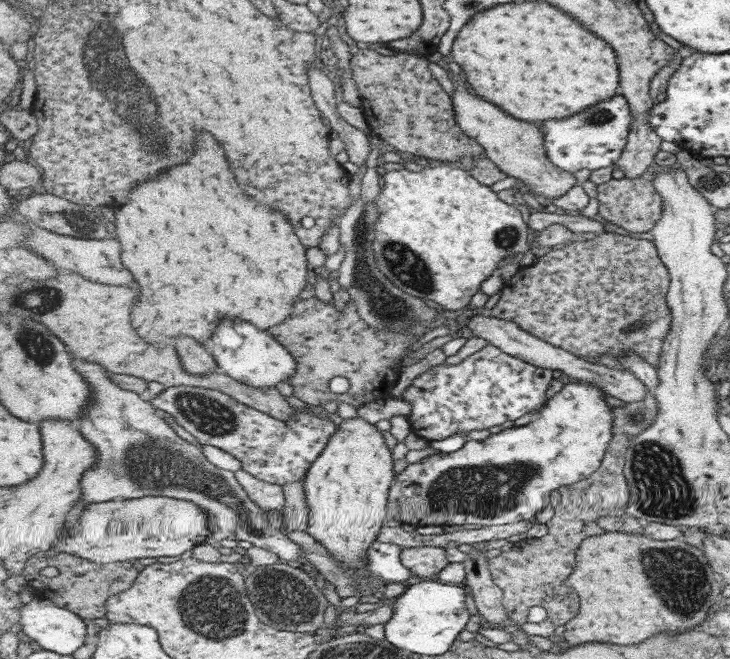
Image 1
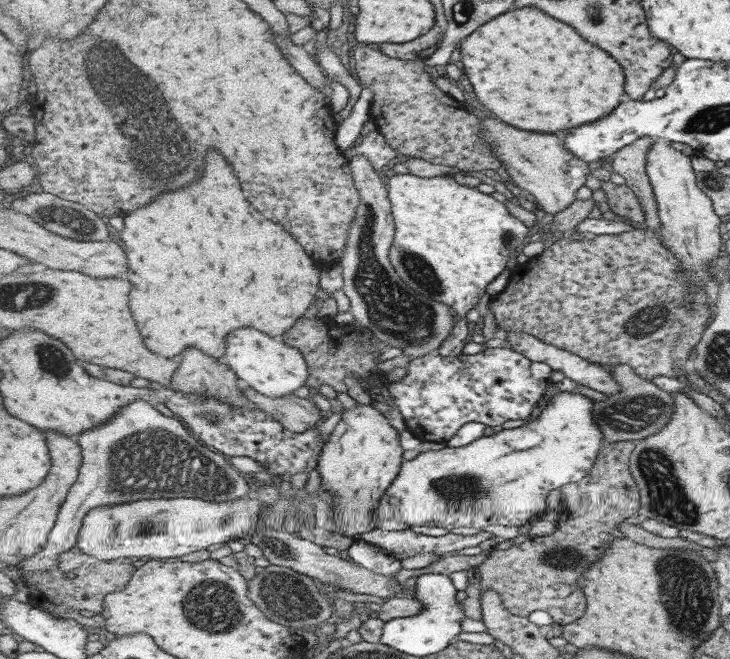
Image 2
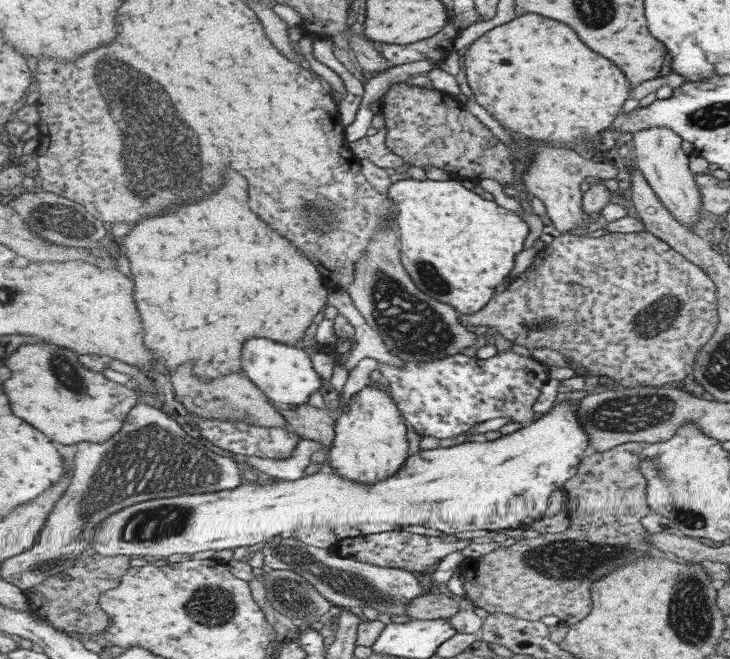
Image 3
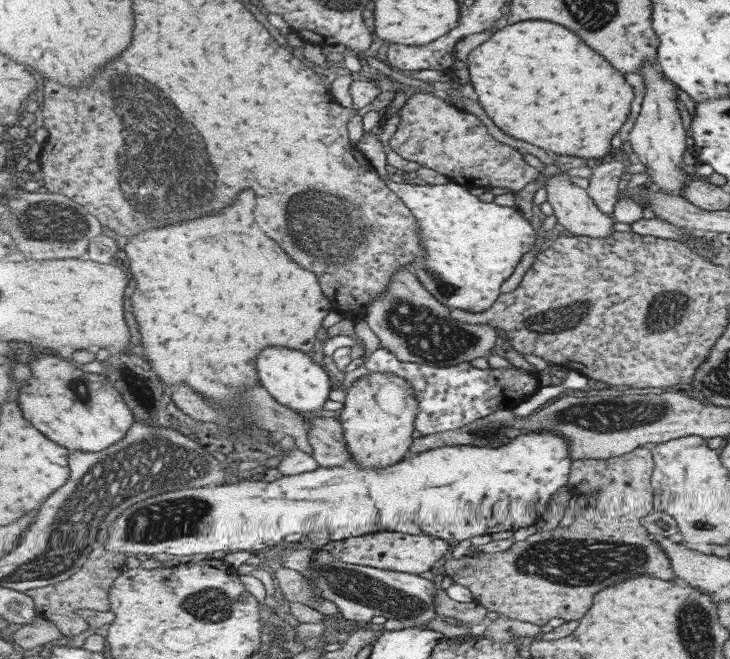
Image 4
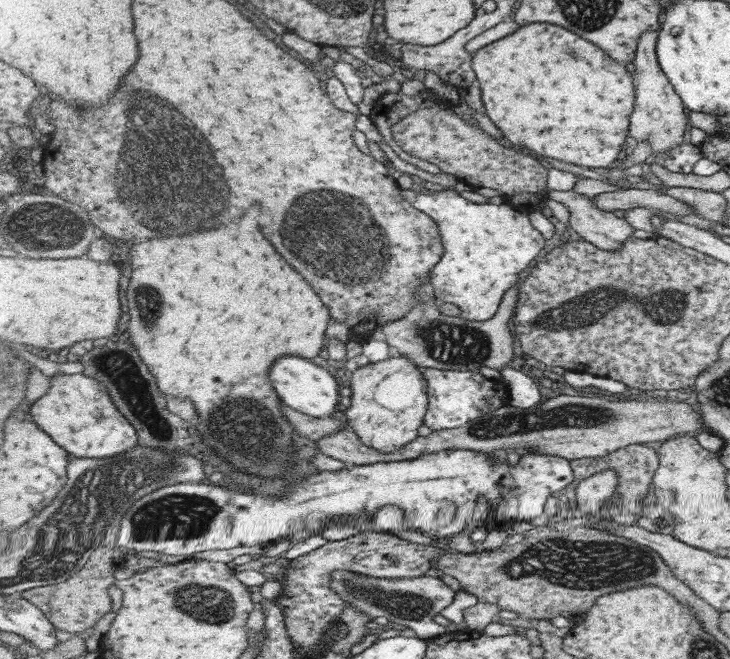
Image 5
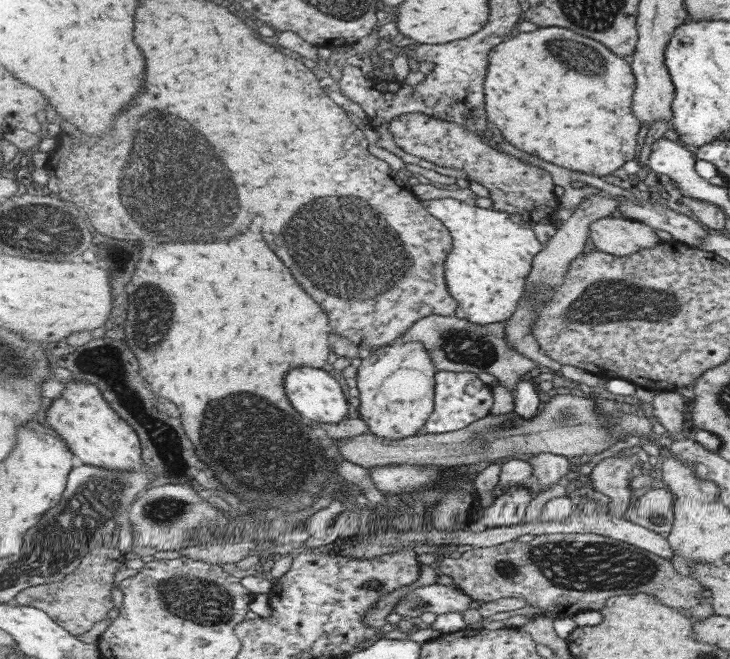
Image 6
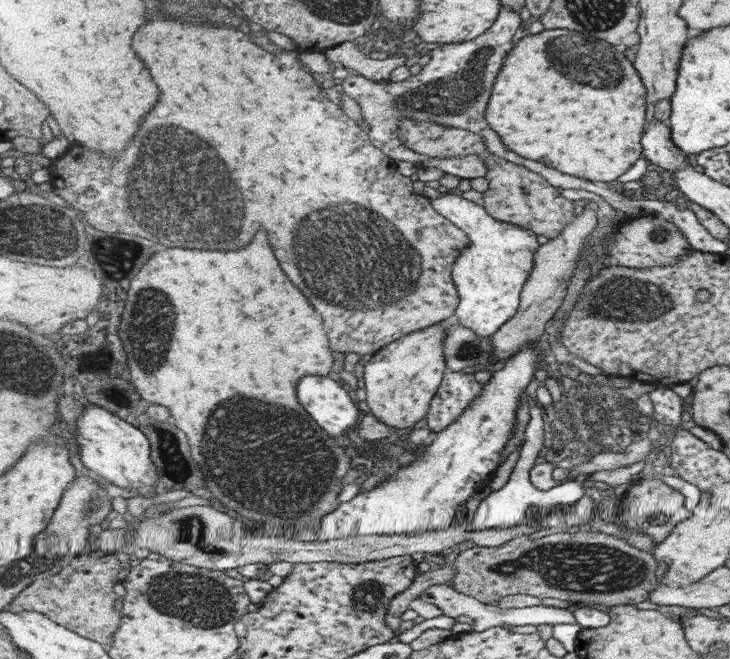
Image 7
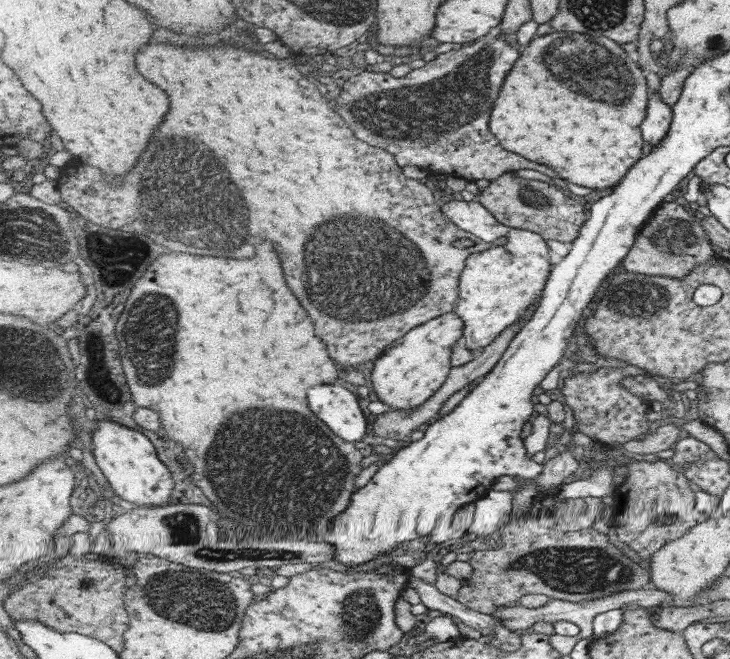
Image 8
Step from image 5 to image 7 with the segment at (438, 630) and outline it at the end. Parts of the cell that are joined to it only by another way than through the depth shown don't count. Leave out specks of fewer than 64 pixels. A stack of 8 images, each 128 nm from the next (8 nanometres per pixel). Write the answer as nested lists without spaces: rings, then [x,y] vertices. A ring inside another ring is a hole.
[[[435,584],[431,586],[419,598],[423,601],[429,602],[437,606],[443,614],[451,618],[459,618],[459,616],[469,616],[474,620],[472,625],[473,630],[485,632],[493,627],[506,627],[512,628],[514,626],[541,626],[541,624],[577,624],[577,615],[573,611],[566,608],[557,608],[553,606],[530,606],[523,608],[503,608],[497,604],[487,604],[469,596],[458,592],[453,586],[447,584]]]

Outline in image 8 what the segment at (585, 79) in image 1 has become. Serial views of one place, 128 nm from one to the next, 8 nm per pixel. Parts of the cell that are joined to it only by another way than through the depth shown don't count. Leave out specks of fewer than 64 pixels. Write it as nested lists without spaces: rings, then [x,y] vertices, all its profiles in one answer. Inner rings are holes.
[[[554,31],[547,35],[541,35],[539,37],[532,38],[525,48],[521,49],[522,55],[519,56],[519,60],[515,63],[513,70],[506,77],[506,82],[502,86],[499,99],[496,101],[495,110],[493,110],[490,118],[490,129],[495,132],[495,136],[499,136],[499,142],[503,144],[508,151],[517,152],[521,156],[527,156],[527,160],[537,160],[539,164],[545,164],[549,168],[553,168],[561,179],[566,182],[577,184],[577,186],[585,186],[585,188],[604,189],[610,190],[610,187],[614,188],[616,185],[622,182],[623,178],[627,176],[627,173],[641,160],[643,155],[643,146],[645,146],[645,139],[642,133],[642,124],[646,119],[648,104],[650,103],[650,97],[647,95],[647,80],[641,72],[639,62],[633,62],[629,59],[629,54],[623,50],[621,45],[606,36],[591,36],[582,35],[576,32],[563,32]],[[581,52],[587,52],[589,54],[589,63],[585,64],[581,61]],[[585,76],[589,76],[591,80],[595,80],[595,84],[599,84],[601,90],[605,90],[609,96],[603,98],[603,96],[597,96],[597,86],[585,86]]]

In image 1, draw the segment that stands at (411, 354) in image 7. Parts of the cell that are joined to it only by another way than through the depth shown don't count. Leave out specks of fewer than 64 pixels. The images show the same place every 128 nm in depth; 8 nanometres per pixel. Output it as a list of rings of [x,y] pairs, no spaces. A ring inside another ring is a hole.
[[[360,417],[345,419],[305,478],[305,495],[309,505],[307,532],[341,561],[351,579],[359,575],[373,576],[380,581],[381,587],[385,582],[367,566],[367,553],[389,517],[390,488],[396,479],[392,445],[391,436],[379,430],[375,423],[369,424]]]

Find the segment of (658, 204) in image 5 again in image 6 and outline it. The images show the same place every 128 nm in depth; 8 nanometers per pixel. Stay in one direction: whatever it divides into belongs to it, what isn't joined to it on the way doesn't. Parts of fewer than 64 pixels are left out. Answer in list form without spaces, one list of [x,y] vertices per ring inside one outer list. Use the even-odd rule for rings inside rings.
[[[591,195],[581,202],[579,208],[558,226],[557,232],[544,243],[543,250],[535,256],[533,270],[526,284],[528,296],[520,302],[515,315],[506,322],[506,338],[509,340],[510,348],[517,349],[519,353],[531,357],[531,360],[550,368],[555,374],[561,371],[562,364],[544,353],[534,336],[534,325],[538,322],[540,316],[536,306],[547,305],[552,300],[551,296],[557,294],[557,286],[563,286],[565,276],[569,274],[569,268],[571,268],[573,260],[583,254],[583,250],[587,248],[587,240],[591,236],[591,224],[609,216],[611,212],[619,210],[619,205],[621,205],[621,200],[617,200],[610,195]]]

